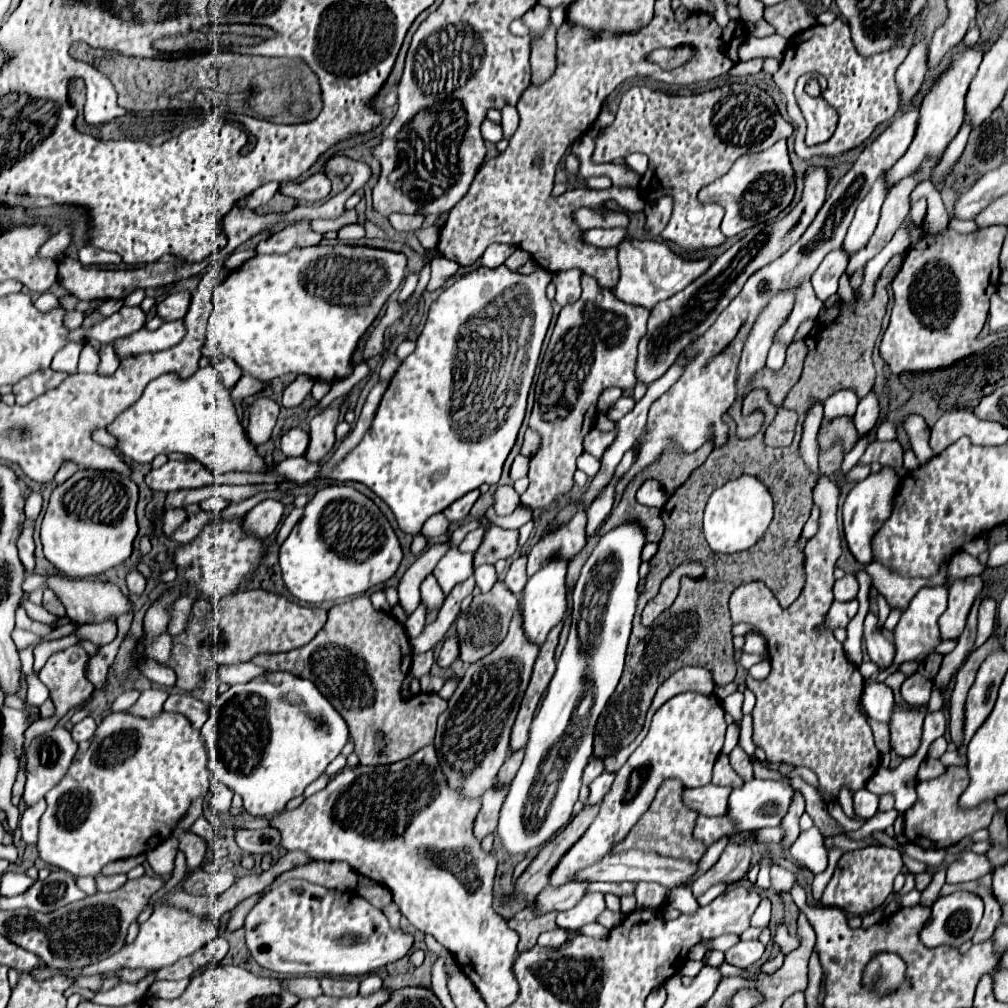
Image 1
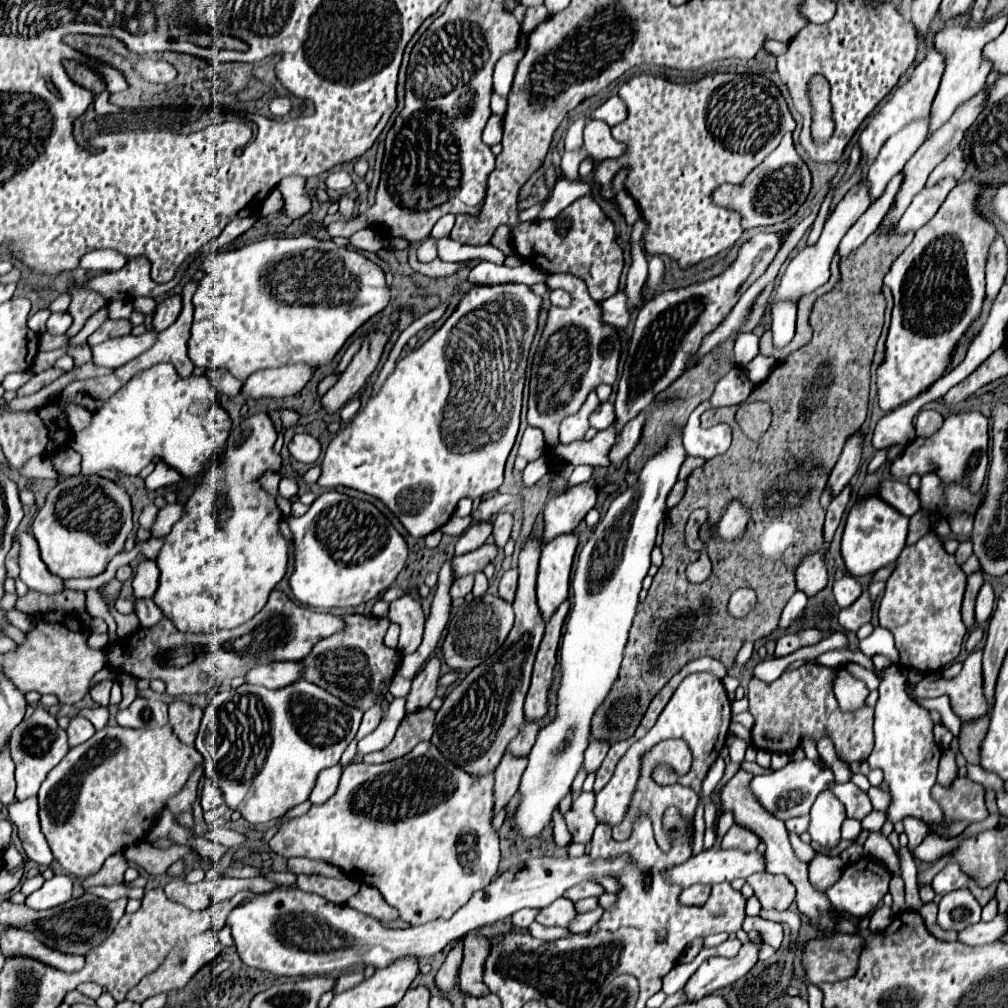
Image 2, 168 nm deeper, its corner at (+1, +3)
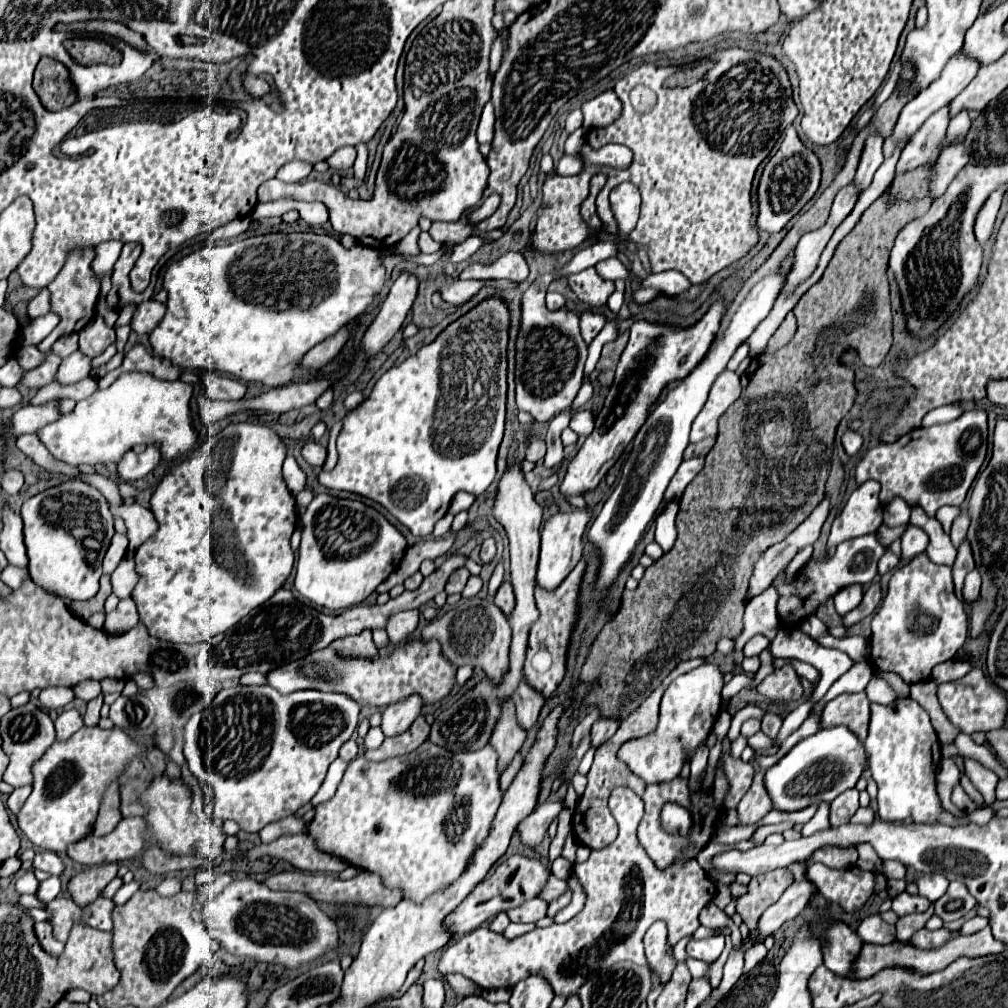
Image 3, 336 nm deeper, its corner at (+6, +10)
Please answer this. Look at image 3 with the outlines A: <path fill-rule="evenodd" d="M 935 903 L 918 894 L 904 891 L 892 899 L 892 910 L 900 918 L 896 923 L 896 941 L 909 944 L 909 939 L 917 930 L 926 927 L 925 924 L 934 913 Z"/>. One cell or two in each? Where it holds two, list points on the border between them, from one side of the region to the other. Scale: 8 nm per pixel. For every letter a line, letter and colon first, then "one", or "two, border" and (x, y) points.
A: two, border (930, 902), (924, 912), (913, 911), (900, 918)

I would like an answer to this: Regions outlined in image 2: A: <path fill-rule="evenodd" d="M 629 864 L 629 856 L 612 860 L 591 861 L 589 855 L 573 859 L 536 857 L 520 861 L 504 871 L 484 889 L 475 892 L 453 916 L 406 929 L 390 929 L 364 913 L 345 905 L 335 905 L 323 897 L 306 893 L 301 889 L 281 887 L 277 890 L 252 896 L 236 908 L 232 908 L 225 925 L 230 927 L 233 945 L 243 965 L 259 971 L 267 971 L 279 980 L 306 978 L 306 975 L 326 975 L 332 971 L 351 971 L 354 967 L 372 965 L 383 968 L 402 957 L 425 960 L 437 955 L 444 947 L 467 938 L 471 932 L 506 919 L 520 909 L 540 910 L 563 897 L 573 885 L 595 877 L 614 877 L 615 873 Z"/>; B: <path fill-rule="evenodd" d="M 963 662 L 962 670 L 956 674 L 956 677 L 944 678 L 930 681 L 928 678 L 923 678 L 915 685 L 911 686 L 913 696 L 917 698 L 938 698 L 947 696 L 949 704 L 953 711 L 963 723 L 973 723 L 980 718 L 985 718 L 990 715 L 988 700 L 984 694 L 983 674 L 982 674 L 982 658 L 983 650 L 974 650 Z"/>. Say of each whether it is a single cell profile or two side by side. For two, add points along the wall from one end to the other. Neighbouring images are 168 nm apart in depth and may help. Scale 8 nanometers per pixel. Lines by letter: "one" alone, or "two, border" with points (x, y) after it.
A: one
B: one

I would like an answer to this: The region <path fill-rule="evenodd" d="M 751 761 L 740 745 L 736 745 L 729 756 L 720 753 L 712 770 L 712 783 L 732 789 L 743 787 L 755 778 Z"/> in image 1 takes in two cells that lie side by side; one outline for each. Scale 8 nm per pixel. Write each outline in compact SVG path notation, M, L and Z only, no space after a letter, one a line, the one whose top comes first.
M736 745L733 748L733 751L729 754L729 760L733 770L743 778L745 783L755 778L752 760L749 759L749 756L747 756L745 750L740 745Z
M720 753L717 757L715 765L712 770L712 783L716 786L724 786L734 788L743 787L745 781L731 766L729 756L724 753Z

